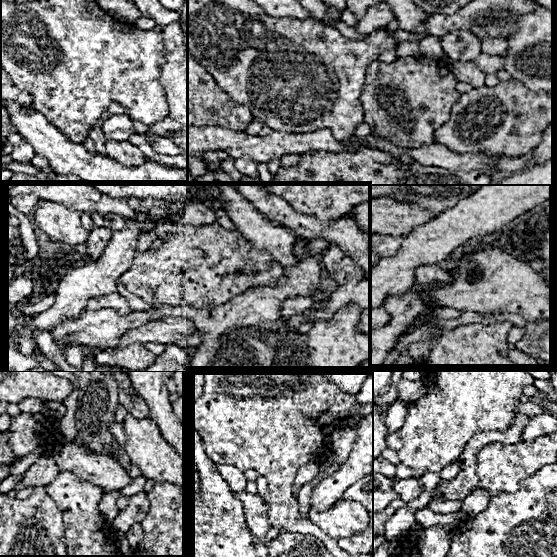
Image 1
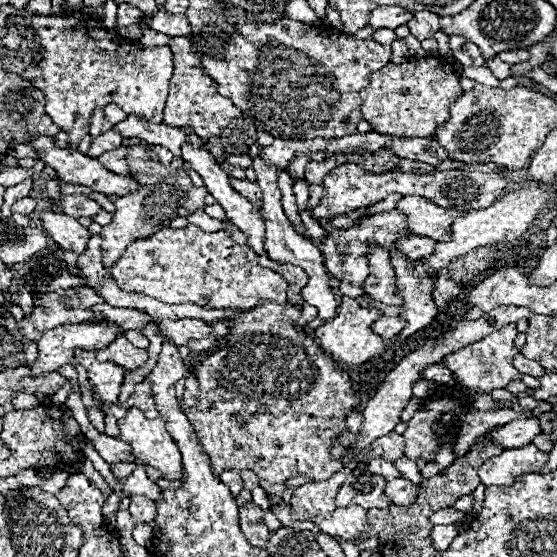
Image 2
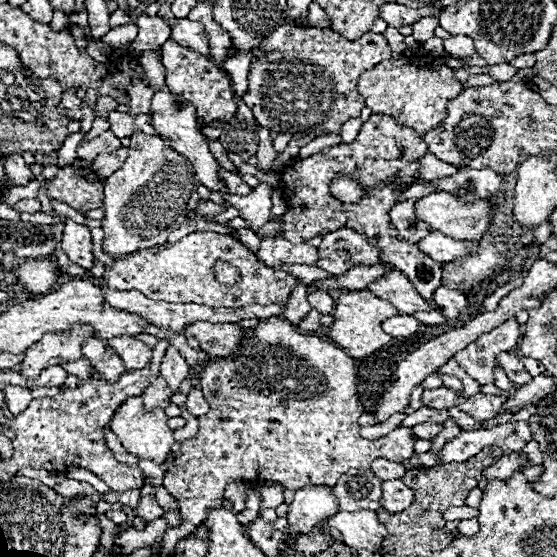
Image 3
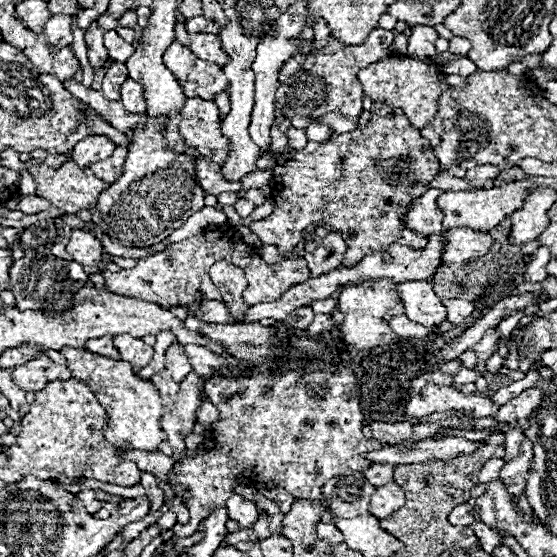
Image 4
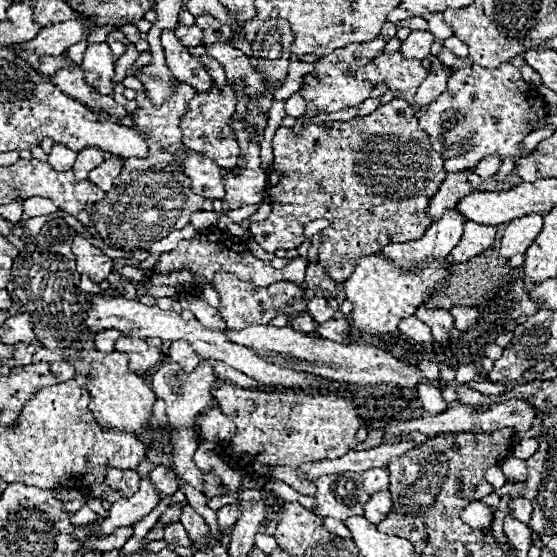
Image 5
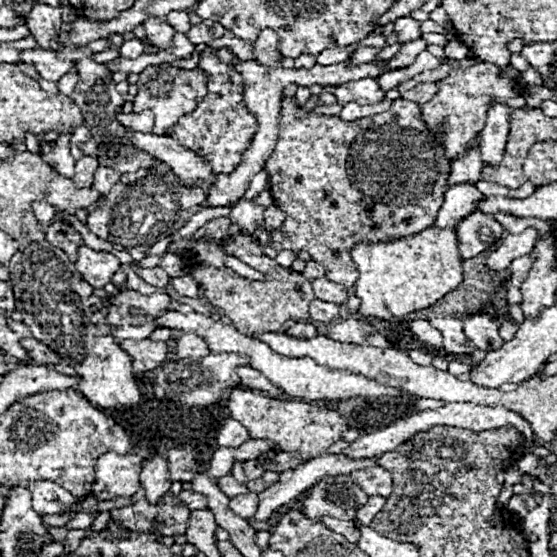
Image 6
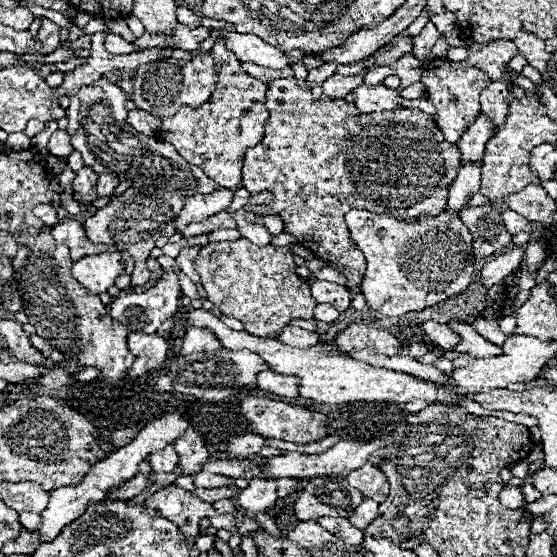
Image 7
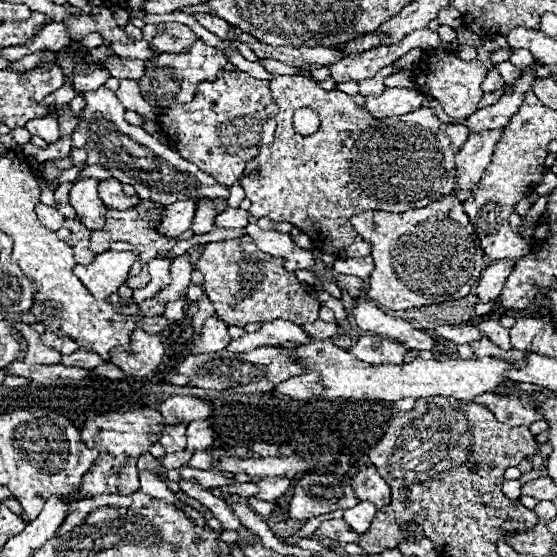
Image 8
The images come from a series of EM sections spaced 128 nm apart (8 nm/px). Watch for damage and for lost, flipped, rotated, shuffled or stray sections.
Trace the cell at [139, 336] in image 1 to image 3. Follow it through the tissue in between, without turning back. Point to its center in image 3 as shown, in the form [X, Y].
[219, 339]

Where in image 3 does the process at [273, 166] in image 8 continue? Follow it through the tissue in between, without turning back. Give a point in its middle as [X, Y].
[383, 153]

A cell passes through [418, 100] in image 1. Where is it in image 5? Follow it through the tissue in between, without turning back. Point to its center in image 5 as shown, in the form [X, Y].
[404, 76]

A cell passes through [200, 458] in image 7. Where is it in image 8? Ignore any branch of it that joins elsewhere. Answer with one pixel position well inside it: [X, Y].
[200, 435]

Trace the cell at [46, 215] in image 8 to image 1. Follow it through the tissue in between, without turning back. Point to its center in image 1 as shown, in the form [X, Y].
[25, 203]

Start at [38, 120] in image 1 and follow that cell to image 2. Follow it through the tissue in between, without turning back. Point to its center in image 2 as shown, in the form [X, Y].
[72, 167]

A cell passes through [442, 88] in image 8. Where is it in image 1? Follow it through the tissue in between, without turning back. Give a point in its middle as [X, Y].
[506, 119]

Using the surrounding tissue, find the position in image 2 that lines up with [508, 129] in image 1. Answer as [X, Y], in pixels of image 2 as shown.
[514, 132]

